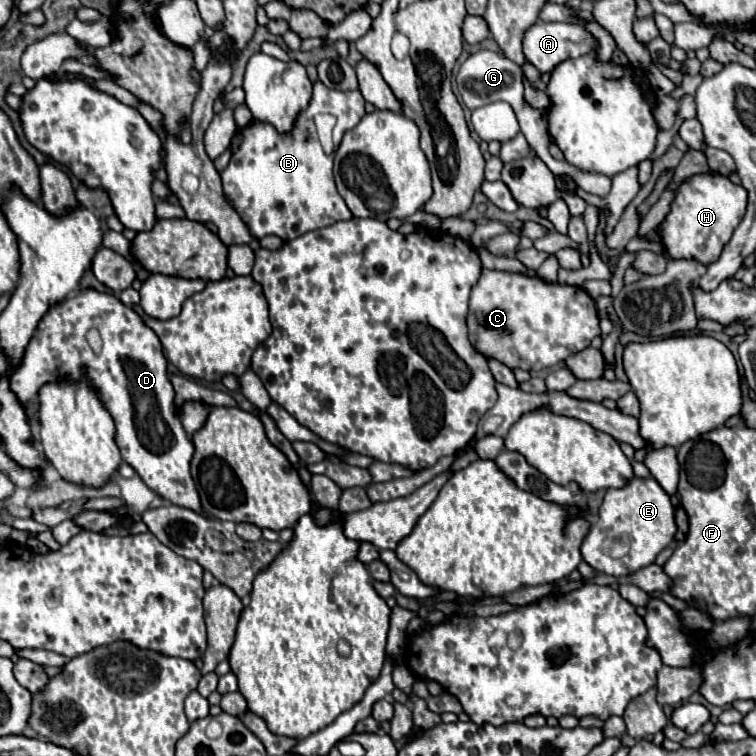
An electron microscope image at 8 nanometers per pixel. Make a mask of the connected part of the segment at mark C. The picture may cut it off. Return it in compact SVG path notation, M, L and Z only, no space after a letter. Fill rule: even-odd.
M482 269L482 277L470 293L468 331L474 347L482 355L496 357L498 361L504 361L504 365L508 365L510 369L520 367L526 371L540 371L562 363L570 353L574 355L586 349L590 341L600 335L600 319L594 299L582 287L546 283L540 277L530 275Z

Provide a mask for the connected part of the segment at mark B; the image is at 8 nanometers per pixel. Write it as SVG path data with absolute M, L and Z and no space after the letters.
M318 81L314 85L314 95L308 109L298 115L292 133L282 135L272 125L260 121L254 121L242 129L244 141L232 155L230 165L222 171L222 185L230 205L240 213L256 239L276 235L284 241L292 241L308 231L316 231L352 217L334 185L334 155L326 155L318 141L314 125L314 115L318 113L330 113L336 117L338 141L364 117L364 97L360 91L336 91Z

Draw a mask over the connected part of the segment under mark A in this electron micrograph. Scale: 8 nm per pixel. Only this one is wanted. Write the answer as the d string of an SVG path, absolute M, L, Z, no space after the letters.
M538 21L532 25L524 35L524 55L526 61L532 61L536 69L542 73L550 73L556 65L560 65L566 59L576 59L582 55L588 55L592 51L598 51L598 39L580 23L544 23Z

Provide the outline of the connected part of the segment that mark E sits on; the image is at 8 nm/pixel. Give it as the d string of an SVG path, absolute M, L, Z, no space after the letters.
M634 477L622 489L608 489L600 505L600 517L582 543L582 557L596 571L624 577L654 563L656 555L672 543L676 535L674 507L668 493L654 477Z

